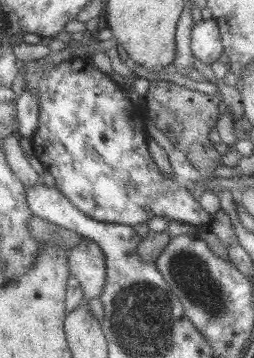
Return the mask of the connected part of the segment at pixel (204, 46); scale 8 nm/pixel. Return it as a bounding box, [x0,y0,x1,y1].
[190,18,222,65]

